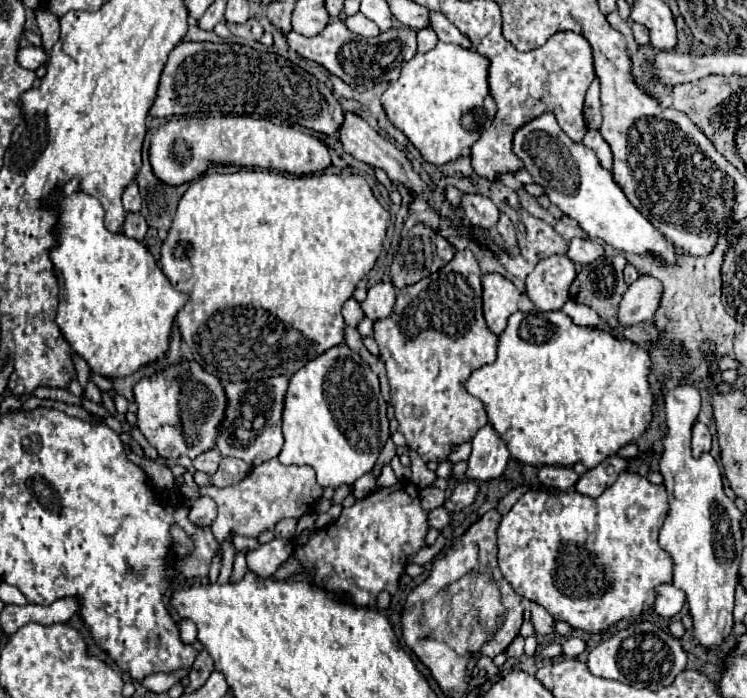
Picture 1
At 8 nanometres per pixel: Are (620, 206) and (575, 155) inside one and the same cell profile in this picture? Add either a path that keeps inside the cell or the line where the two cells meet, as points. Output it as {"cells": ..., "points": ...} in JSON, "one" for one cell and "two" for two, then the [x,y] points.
{"cells":"one","points":[[619,203],[583,168]]}

